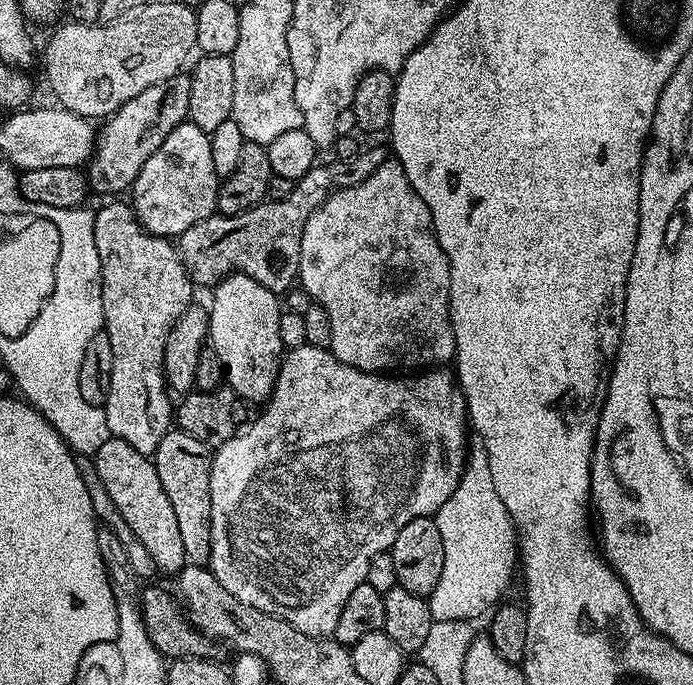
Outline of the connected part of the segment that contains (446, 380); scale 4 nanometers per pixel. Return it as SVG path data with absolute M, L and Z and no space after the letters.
M303 344L300 348L293 348L280 361L280 373L276 379L276 388L268 397L263 405L260 417L253 419L251 423L240 429L234 434L234 438L230 438L226 443L221 444L219 448L212 452L212 469L210 470L210 558L207 567L211 568L214 578L218 578L218 582L222 582L222 586L226 586L226 590L230 590L230 594L234 594L234 598L238 598L242 602L246 602L250 606L254 606L258 610L268 612L272 616L282 618L290 626L294 626L302 634L314 636L317 638L328 638L333 635L338 626L338 614L342 614L342 606L346 606L346 598L350 598L354 586L365 583L368 578L368 567L370 566L370 558L374 558L374 554L389 551L394 542L394 538L398 538L398 530L402 530L402 526L406 526L406 522L410 522L419 516L435 517L436 511L442 506L442 502L446 502L446 498L450 498L450 494L454 494L454 490L458 486L458 482L464 473L466 457L470 451L470 443L468 444L468 436L470 437L470 421L468 419L468 404L464 400L464 391L460 389L460 385L451 371L445 370L443 367L436 366L431 370L421 371L419 374L412 374L409 380L399 380L396 374L381 374L379 372L363 372L354 366L346 366L339 360L337 356L333 356L331 351L326 348L316 348L312 344Z

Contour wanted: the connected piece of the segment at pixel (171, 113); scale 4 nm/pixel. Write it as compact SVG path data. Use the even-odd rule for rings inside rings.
M181 74L174 78L166 78L166 82L158 82L154 86L146 86L142 94L130 98L130 102L123 104L118 111L112 113L103 121L104 129L99 129L98 135L94 141L92 157L86 164L86 179L88 187L93 193L101 192L104 198L112 198L115 192L127 193L133 182L138 178L138 170L146 166L146 158L154 154L166 142L168 135L176 127L188 120L188 111L190 110L190 82L191 75Z

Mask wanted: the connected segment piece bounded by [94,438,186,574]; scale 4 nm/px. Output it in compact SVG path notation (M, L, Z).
M110 439L102 442L102 450L94 457L98 478L102 478L102 486L113 500L114 506L126 518L126 526L134 530L134 538L146 546L147 553L162 573L175 574L184 567L186 561L182 550L182 537L178 531L178 521L174 509L170 506L170 498L166 498L166 490L162 490L162 482L158 479L158 470L149 457L138 454L130 442Z

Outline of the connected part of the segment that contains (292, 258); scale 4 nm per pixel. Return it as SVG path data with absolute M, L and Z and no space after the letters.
M365 147L358 154L354 154L354 158L333 159L332 164L326 165L325 168L313 166L301 180L293 183L291 194L284 200L268 200L263 204L255 204L250 210L239 212L233 216L213 214L210 218L190 226L190 230L186 230L178 237L178 251L180 260L186 266L188 277L191 278L193 285L209 284L209 286L215 286L227 276L239 274L254 278L254 282L266 286L266 290L283 294L291 284L297 283L300 275L302 230L306 226L312 211L319 208L332 195L334 189L354 188L368 183L370 177L377 175L383 169L380 167L383 166L384 159L389 159L389 156L390 152L387 147Z

